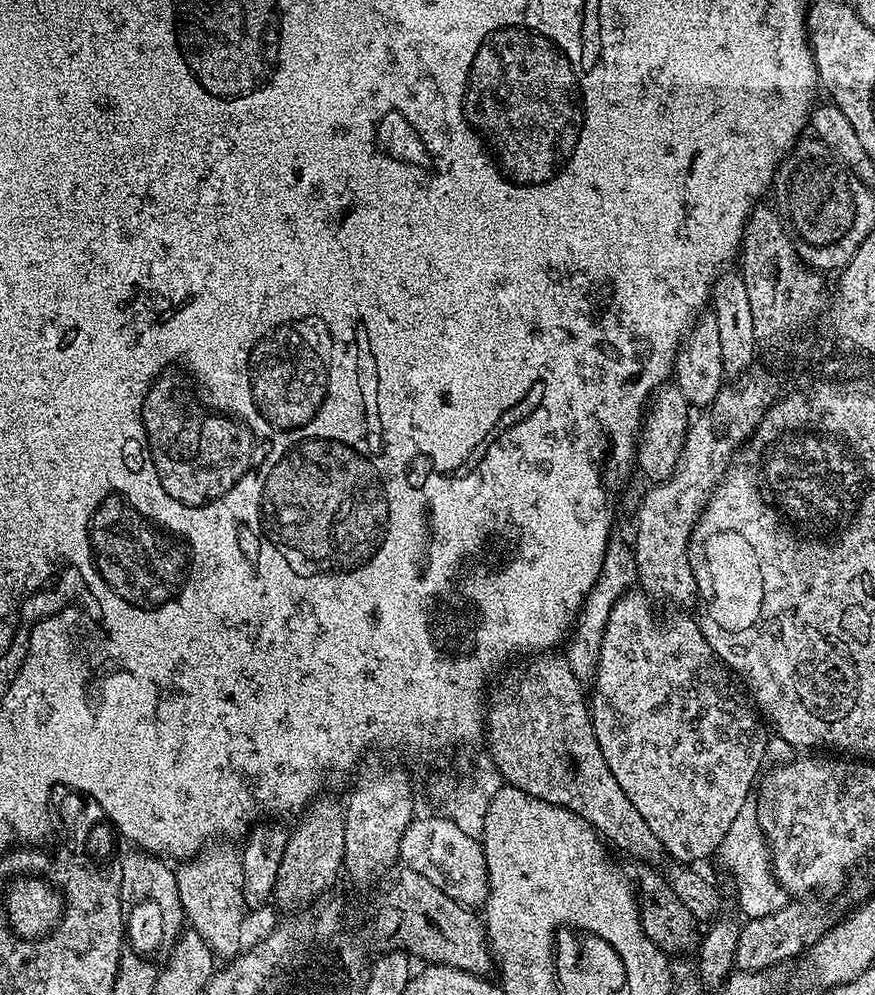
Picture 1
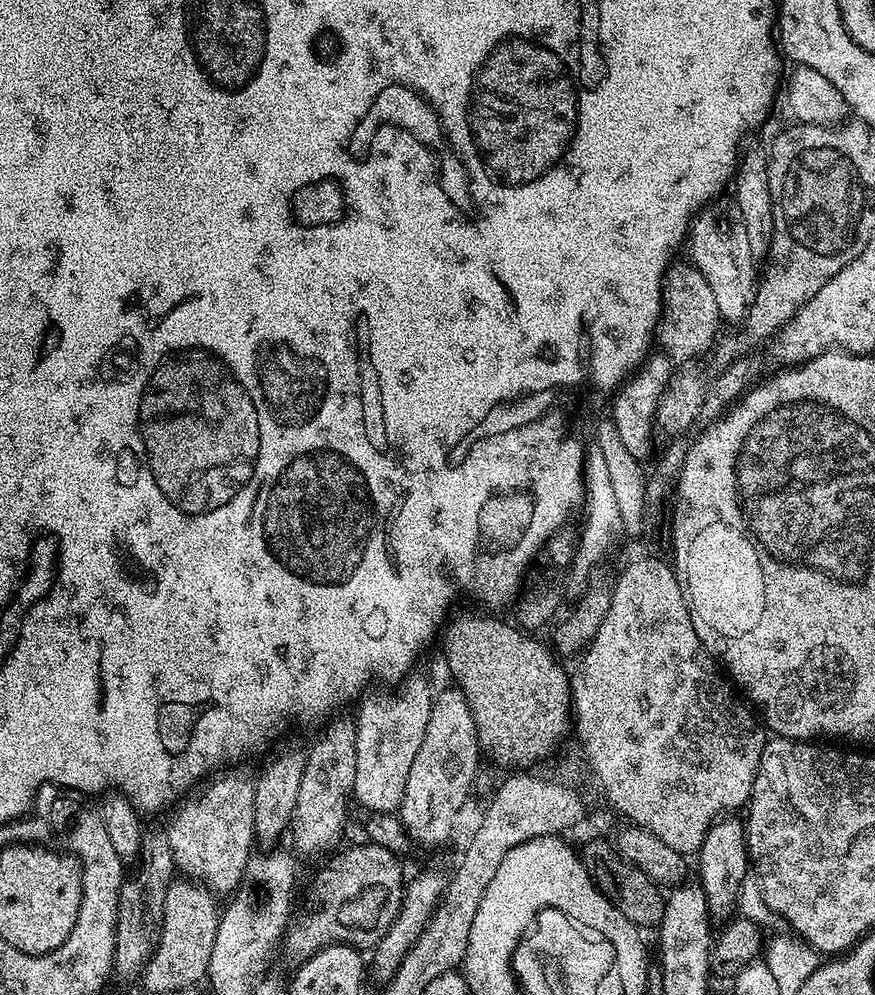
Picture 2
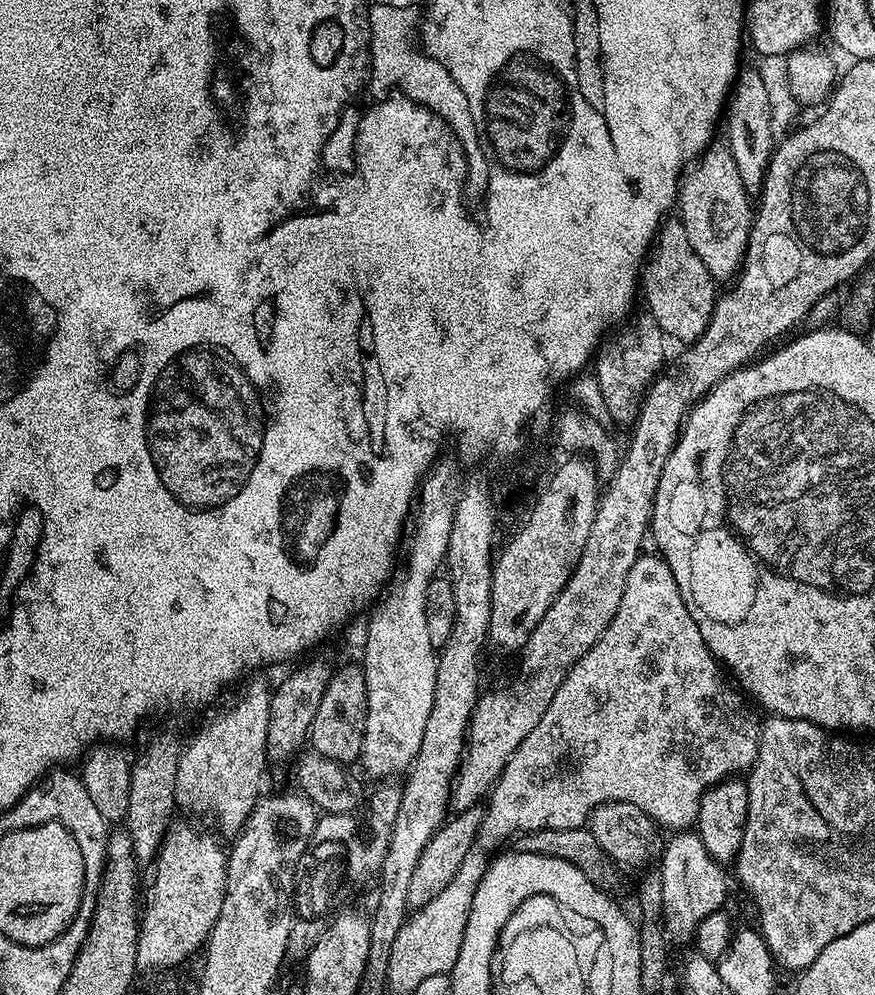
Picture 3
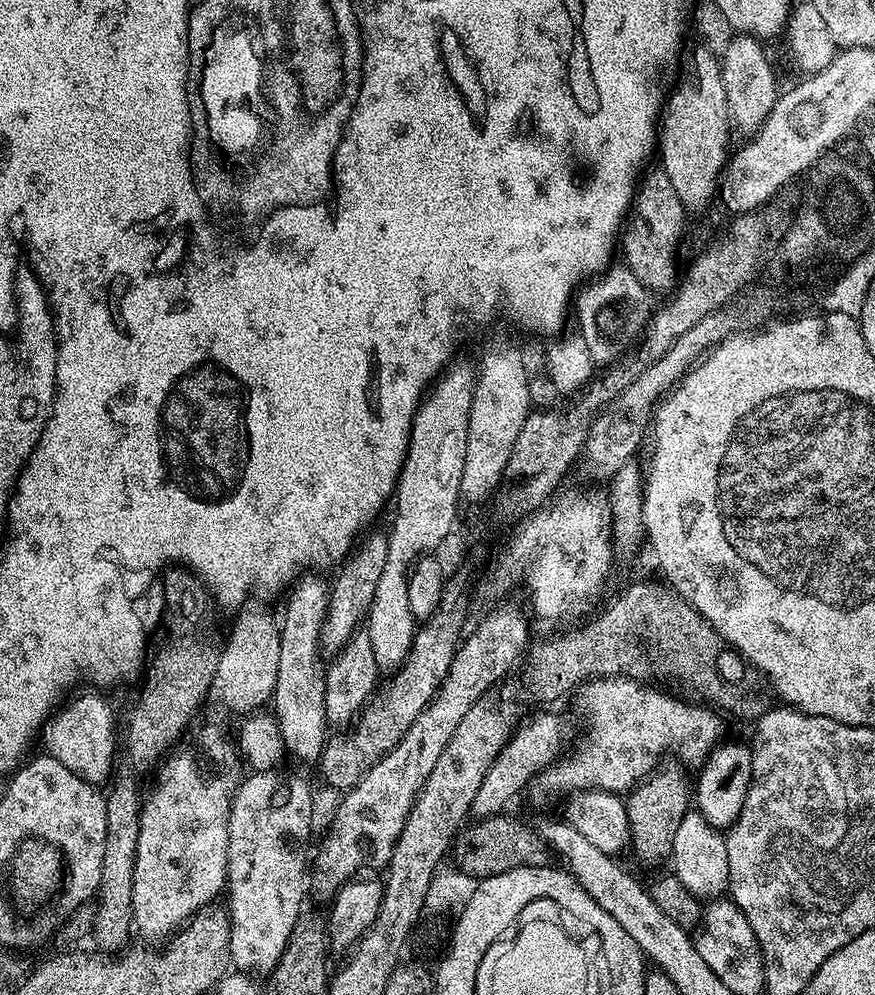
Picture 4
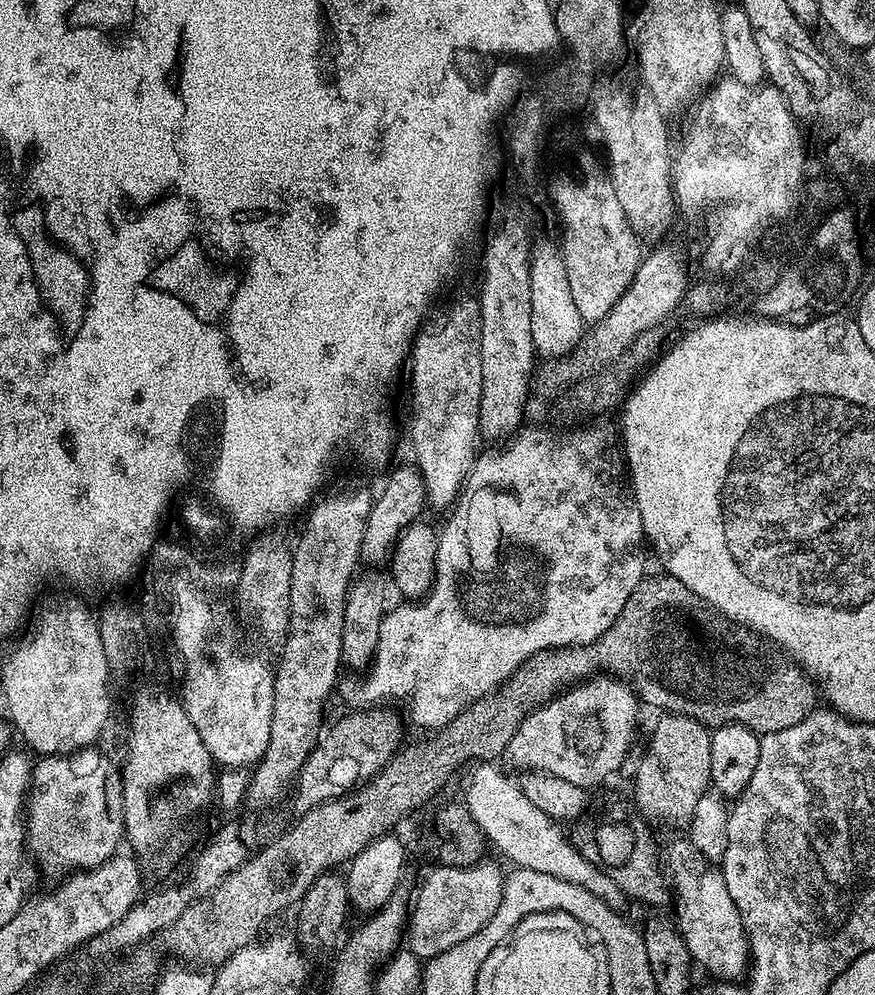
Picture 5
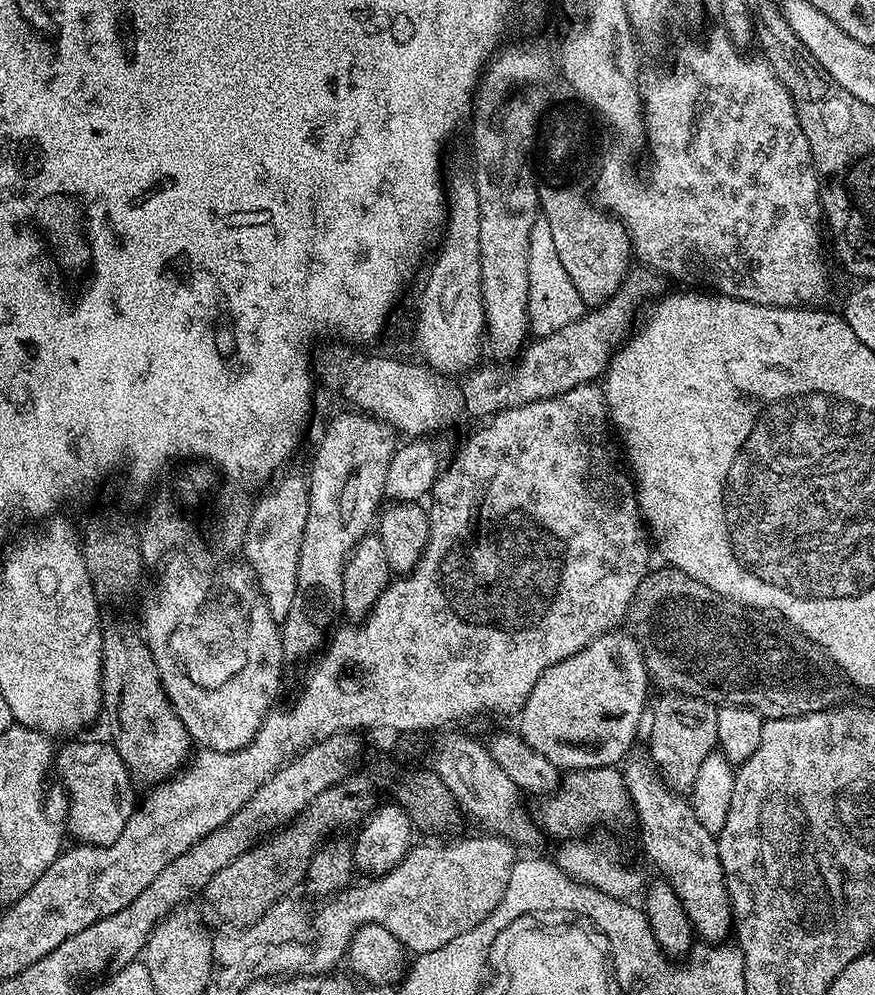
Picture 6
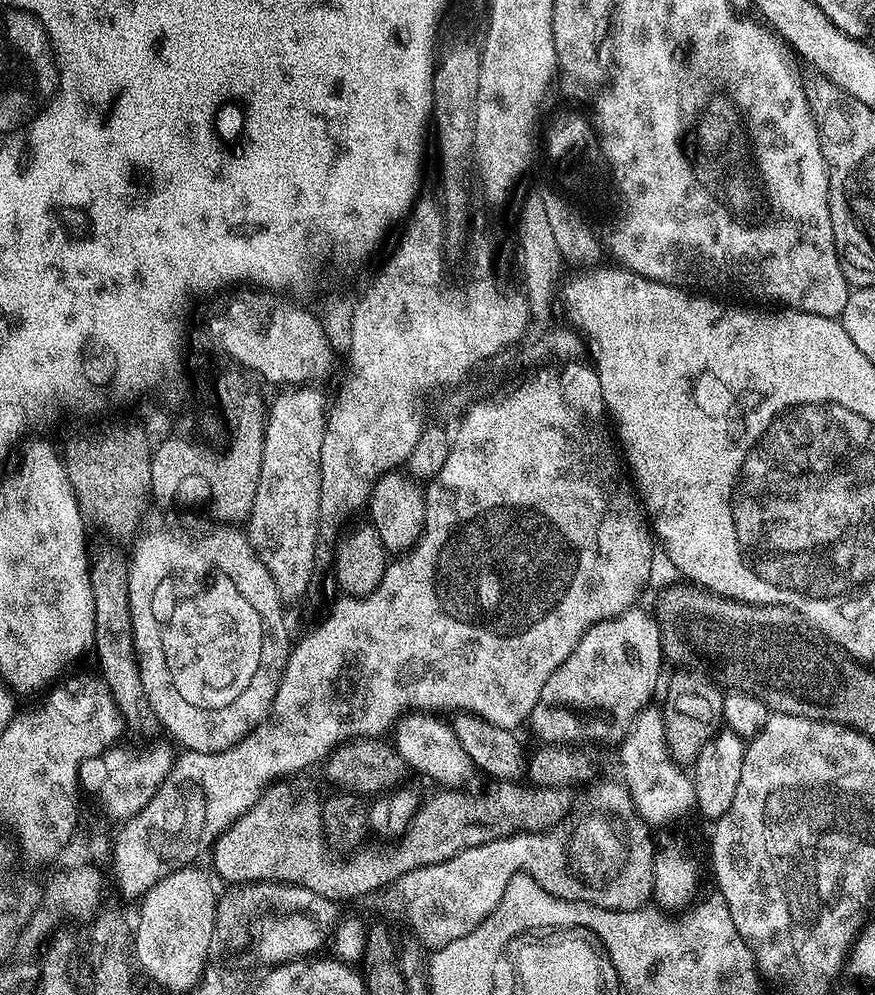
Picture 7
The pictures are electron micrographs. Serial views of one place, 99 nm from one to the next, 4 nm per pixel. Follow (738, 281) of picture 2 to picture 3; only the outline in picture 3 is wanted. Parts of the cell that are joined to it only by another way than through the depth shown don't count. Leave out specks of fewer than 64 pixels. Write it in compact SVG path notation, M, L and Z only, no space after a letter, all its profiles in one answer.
M714 142L704 153L701 153L696 161L688 166L681 175L677 184L677 211L678 217L688 235L688 240L698 254L704 266L708 268L715 281L731 281L743 267L744 256L748 251L749 234L752 232L754 208L750 206L751 199L742 180L738 175L738 168L734 163L727 143Z

